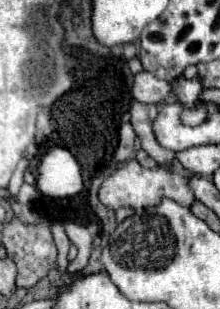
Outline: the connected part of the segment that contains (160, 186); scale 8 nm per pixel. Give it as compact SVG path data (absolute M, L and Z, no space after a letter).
M135 159L127 161L123 167L119 167L111 177L107 177L101 185L99 191L99 199L105 207L109 209L119 209L119 207L133 207L133 209L145 209L145 207L155 207L161 203L163 197L169 197L177 203L181 203L183 207L189 207L195 197L191 195L191 189L187 187L187 179L181 177L179 173L167 171L163 167L151 171L151 169L143 169Z

